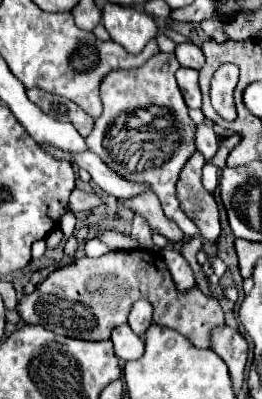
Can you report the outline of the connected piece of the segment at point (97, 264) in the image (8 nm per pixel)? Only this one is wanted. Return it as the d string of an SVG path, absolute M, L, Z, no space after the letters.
M144 249L112 251L98 259L90 259L90 257L76 259L72 265L58 269L48 279L44 279L34 293L22 295L16 311L20 313L22 321L28 325L42 325L58 335L64 335L64 337L102 341L102 339L110 339L110 333L114 327L126 323L128 311L136 299L148 299L154 307L154 323L182 333L194 347L210 347L210 331L218 325L224 325L224 311L222 311L218 299L208 297L198 287L190 289L186 295L178 293L160 253L144 251Z

